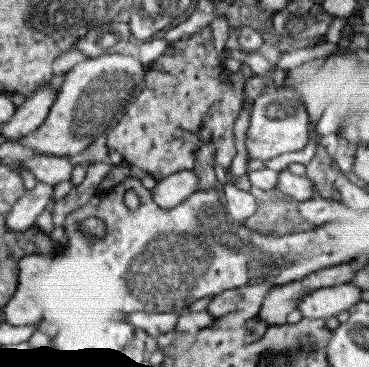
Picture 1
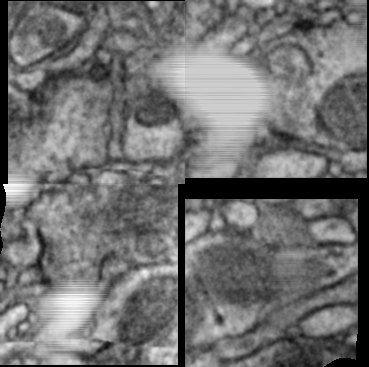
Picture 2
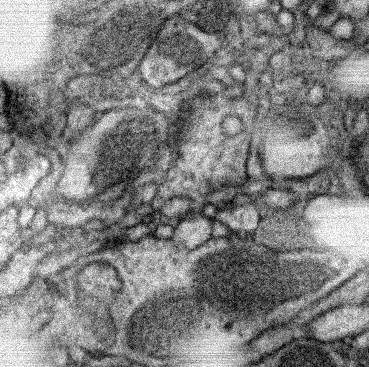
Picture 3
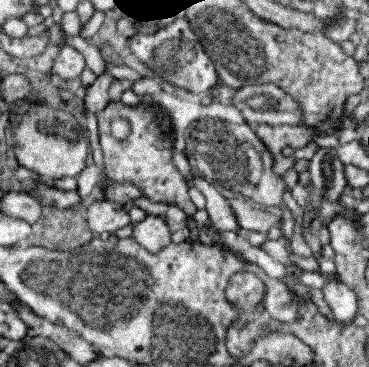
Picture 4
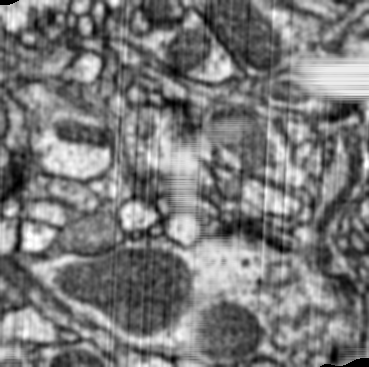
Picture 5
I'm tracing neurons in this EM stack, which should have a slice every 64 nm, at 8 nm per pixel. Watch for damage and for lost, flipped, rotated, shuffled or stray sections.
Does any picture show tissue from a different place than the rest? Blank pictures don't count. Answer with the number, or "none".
none

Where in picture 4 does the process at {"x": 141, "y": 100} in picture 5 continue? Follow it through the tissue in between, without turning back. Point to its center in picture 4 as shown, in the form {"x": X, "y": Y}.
{"x": 118, "y": 88}

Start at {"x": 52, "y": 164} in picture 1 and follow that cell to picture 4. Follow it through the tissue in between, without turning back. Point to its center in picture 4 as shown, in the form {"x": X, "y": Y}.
{"x": 251, "y": 217}

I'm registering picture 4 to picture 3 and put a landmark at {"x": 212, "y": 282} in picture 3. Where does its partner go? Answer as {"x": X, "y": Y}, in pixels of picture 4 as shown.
{"x": 131, "y": 285}

